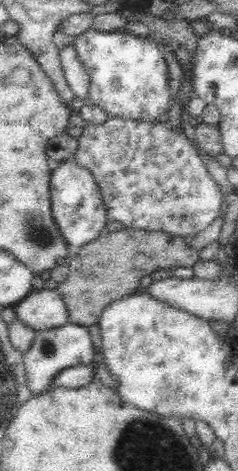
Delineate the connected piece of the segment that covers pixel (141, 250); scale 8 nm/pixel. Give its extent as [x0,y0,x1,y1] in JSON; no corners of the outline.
[57,227,200,326]

